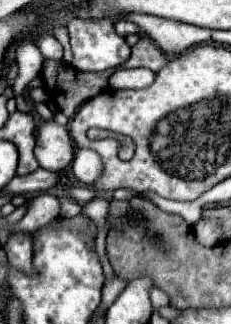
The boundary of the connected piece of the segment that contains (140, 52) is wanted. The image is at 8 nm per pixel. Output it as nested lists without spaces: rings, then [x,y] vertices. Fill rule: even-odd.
[[[137,42],[135,44],[135,58],[129,58],[121,68],[145,66],[153,72],[159,72],[167,62],[169,62],[169,58],[153,42]]]

